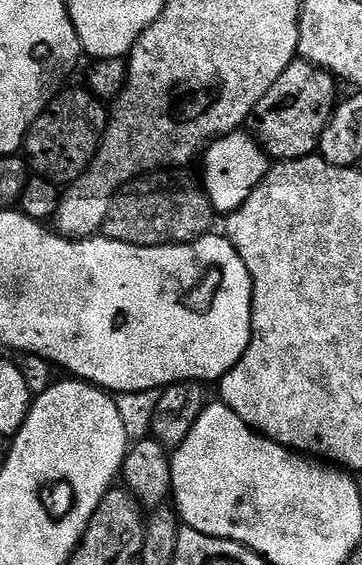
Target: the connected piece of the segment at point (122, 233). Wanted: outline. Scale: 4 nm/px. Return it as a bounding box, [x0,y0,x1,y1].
[101,173,213,247]

